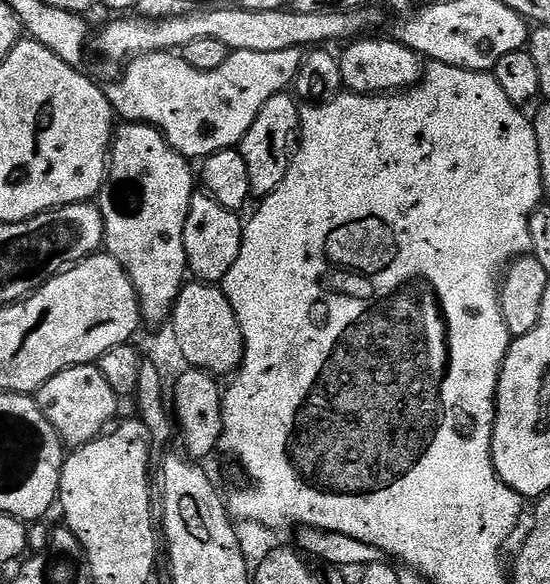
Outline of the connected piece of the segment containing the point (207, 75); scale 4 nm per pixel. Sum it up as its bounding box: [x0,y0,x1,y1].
[109,47,303,161]

